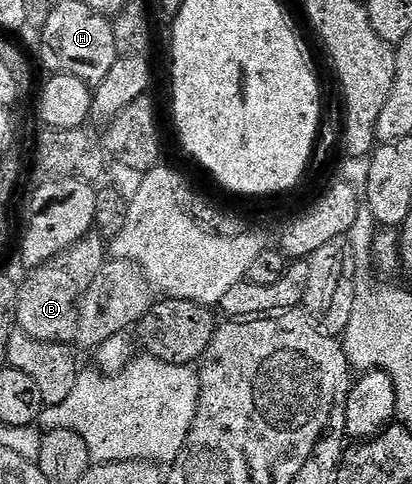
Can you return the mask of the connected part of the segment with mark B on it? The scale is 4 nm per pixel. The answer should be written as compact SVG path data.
M88 235L73 243L61 255L49 263L36 265L27 278L22 278L17 299L16 326L42 341L62 341L71 343L79 330L79 312L83 306L83 296L93 287L97 271L109 259L109 245L99 235Z

